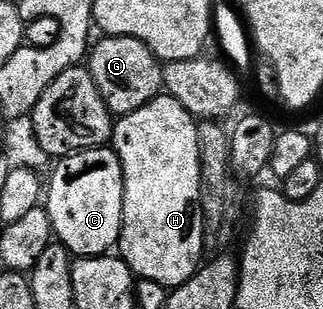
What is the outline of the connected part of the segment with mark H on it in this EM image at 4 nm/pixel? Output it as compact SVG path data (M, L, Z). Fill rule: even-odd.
M157 96L142 108L123 115L115 123L110 142L120 158L122 172L124 173L124 226L120 229L119 257L124 259L137 279L158 280L158 284L169 288L181 286L183 282L196 275L197 270L200 269L206 258L204 253L204 219L200 213L200 149L198 148L197 119L192 117L192 113L185 106L178 104L178 100L167 96Z

